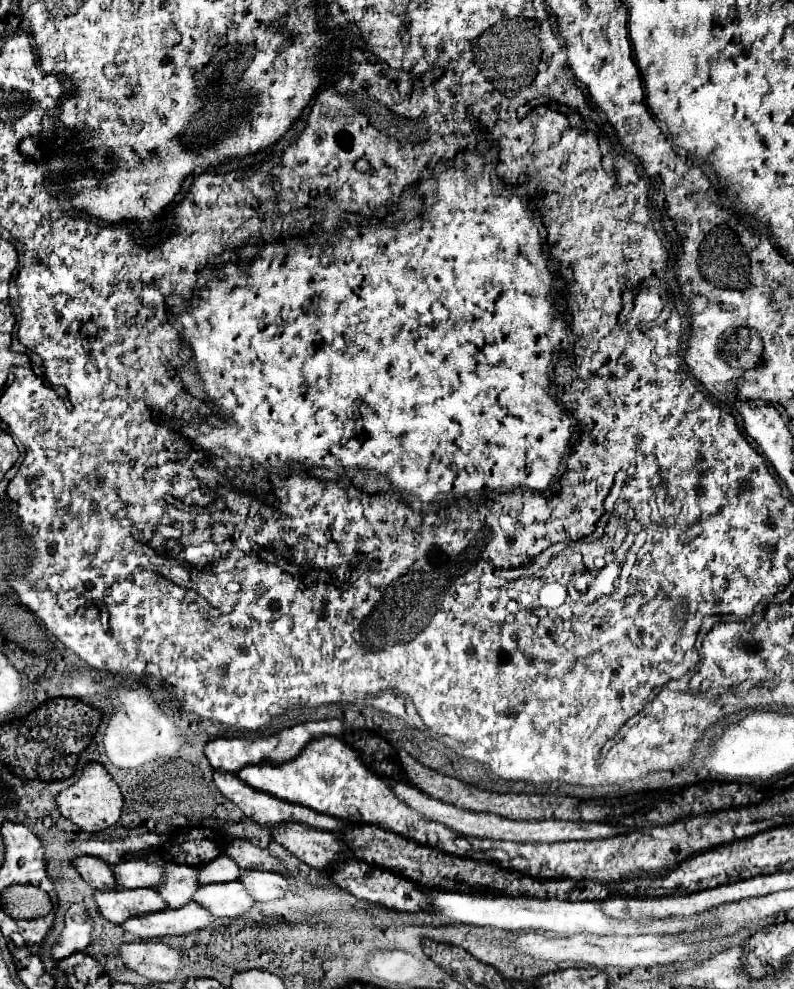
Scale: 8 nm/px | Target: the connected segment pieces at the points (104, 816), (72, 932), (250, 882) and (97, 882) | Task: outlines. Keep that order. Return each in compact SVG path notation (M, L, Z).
M91 762L85 766L79 782L57 796L57 806L59 806L59 812L71 822L75 822L79 828L87 832L101 832L117 826L123 810L123 794L115 784L115 780L111 778L111 774L101 764Z
M73 904L65 914L65 930L53 946L53 958L63 960L73 952L85 950L91 944L93 918L87 914L85 904Z
M245 870L243 878L239 878L247 890L251 890L251 896L261 902L277 900L285 896L285 890L289 890L289 880L275 872L259 872L259 870Z
M77 856L75 866L77 866L79 874L83 874L83 878L87 882L91 882L91 886L97 890L119 890L121 888L115 880L113 868L107 862L103 862L101 858Z

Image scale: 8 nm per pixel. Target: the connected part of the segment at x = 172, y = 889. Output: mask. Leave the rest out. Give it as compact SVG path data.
M175 864L175 870L171 870L171 878L167 878L167 886L159 890L163 894L163 900L171 908L187 906L199 888L197 876L199 876L197 868Z

